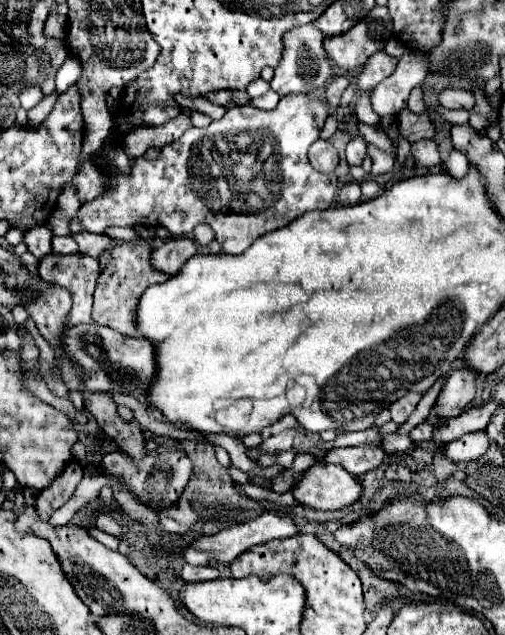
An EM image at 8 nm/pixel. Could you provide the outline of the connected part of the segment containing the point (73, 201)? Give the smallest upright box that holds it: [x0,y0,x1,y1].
[49,183,83,235]

